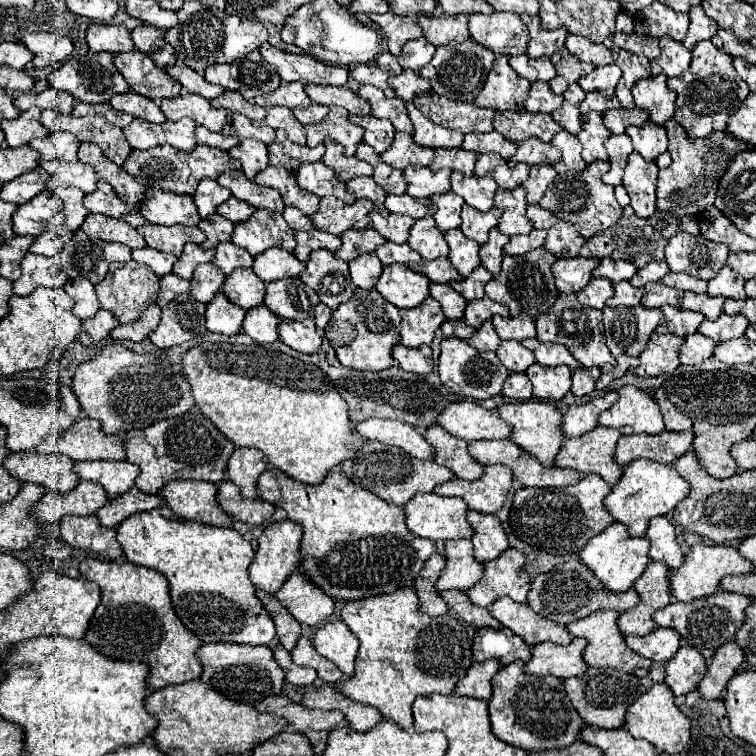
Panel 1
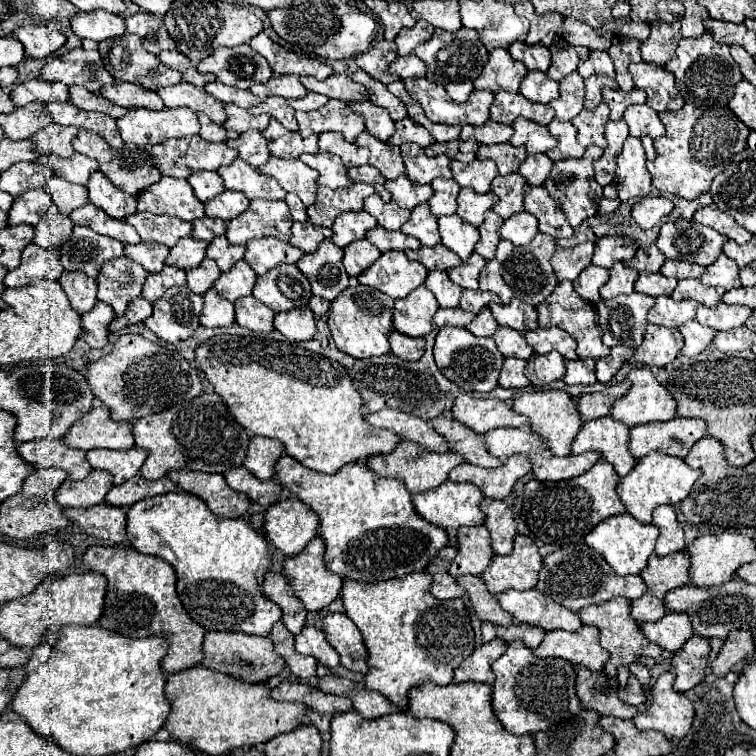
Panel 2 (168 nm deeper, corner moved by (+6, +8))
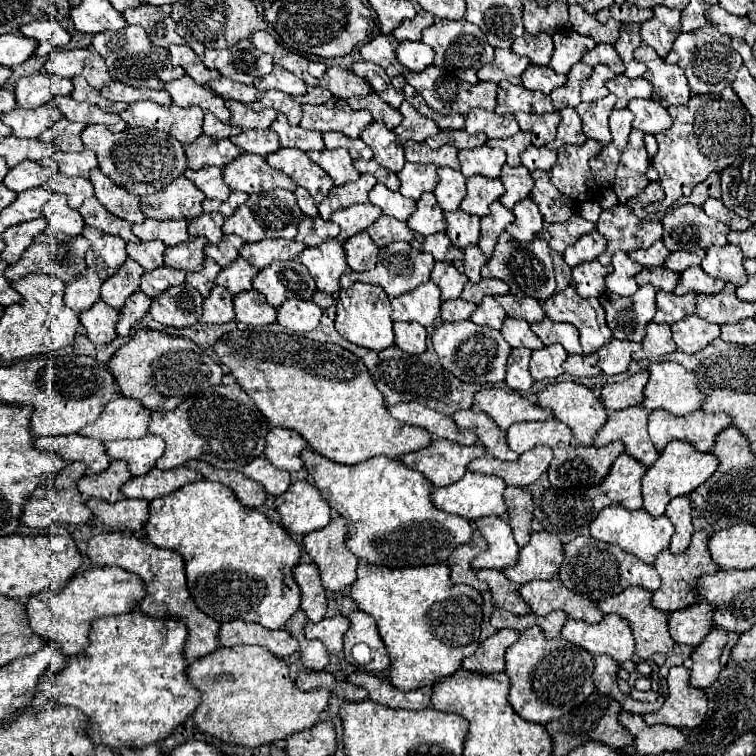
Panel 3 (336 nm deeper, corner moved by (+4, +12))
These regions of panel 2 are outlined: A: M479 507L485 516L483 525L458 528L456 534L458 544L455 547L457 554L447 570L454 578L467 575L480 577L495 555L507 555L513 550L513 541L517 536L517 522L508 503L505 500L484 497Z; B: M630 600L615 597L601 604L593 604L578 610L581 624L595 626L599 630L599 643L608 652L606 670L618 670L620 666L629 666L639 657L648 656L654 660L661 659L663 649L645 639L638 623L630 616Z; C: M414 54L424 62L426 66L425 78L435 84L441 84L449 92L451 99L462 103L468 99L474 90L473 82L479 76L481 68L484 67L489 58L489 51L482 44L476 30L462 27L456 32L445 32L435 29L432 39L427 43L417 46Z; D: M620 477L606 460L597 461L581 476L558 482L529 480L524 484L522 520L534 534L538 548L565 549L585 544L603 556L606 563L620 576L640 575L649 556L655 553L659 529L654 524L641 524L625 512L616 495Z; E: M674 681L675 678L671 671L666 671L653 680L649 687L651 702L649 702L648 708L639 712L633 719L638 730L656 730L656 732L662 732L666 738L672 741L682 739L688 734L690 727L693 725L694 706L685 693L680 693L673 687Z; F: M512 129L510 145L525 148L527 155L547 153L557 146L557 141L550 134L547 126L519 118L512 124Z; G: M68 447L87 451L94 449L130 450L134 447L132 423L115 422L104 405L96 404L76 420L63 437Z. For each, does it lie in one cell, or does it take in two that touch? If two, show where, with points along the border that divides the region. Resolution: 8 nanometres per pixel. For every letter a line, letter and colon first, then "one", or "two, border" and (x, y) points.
A: two, border (483, 524), (489, 535), (491, 549), (495, 554)
B: one
C: one
D: two, border (624, 511), (602, 519), (584, 537), (584, 543)
E: one
F: one
G: one

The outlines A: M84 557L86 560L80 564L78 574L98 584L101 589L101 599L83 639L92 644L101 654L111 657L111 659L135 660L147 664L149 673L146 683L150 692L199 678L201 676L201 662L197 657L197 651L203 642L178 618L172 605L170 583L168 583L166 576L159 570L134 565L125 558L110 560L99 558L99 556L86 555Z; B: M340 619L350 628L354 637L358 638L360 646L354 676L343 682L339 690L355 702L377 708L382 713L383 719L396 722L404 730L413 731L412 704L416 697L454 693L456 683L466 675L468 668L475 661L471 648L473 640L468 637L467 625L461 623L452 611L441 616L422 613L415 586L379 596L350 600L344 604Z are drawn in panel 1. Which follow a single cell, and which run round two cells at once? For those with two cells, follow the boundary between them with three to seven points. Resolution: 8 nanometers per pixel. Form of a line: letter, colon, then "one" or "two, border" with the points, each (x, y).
A: one
B: one

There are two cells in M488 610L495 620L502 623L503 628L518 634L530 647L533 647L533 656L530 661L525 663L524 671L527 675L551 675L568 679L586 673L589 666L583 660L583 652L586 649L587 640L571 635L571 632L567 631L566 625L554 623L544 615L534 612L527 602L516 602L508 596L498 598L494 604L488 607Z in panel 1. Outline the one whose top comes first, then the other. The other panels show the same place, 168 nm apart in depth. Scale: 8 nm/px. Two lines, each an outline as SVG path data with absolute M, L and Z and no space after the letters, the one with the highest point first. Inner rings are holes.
M508 596L501 597L488 610L495 620L502 623L503 628L521 636L530 647L541 642L568 645L575 638L567 631L566 625L554 623L544 615L539 615L527 602L516 602Z
M575 637L568 645L558 645L555 642L541 642L533 647L533 656L525 663L527 675L557 676L561 679L582 676L588 669L583 660L587 640Z

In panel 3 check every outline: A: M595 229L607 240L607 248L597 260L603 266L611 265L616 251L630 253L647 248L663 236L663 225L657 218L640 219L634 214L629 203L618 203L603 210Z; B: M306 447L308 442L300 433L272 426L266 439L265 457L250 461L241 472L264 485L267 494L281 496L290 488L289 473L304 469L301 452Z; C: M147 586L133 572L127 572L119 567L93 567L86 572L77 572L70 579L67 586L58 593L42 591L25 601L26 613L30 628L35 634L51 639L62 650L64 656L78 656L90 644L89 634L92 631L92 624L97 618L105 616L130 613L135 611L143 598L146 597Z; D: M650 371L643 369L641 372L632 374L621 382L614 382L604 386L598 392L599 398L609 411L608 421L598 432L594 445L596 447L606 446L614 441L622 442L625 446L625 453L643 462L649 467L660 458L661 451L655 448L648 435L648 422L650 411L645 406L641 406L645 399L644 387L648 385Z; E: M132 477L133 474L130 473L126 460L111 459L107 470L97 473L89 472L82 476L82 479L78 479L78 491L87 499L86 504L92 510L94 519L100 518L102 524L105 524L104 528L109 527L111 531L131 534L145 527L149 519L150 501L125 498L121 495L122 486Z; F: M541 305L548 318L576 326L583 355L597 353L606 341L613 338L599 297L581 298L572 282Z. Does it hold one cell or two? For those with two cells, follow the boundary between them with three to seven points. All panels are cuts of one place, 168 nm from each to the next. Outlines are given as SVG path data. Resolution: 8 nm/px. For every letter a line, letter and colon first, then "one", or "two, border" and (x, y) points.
A: one
B: two, border (265, 456), (276, 467), (285, 469), (288, 473)
C: one
D: two, border (640, 405), (629, 405), (621, 409), (609, 411)
E: two, border (122, 496), (115, 501), (99, 497), (89, 497), (87, 499)
F: one

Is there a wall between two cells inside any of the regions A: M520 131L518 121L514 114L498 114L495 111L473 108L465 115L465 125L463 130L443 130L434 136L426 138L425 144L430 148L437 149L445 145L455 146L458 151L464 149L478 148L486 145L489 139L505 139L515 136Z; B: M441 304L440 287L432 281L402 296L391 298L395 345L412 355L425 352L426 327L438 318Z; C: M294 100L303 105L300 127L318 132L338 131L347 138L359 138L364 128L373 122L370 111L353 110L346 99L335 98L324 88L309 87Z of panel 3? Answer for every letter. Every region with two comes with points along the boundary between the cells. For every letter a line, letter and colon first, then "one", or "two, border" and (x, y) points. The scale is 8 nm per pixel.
A: two, border (463, 129), (470, 133), (485, 133), (488, 139)
B: two, border (393, 321), (411, 321), (421, 323), (425, 327)
C: two, border (332, 97), (323, 103), (303, 105)

